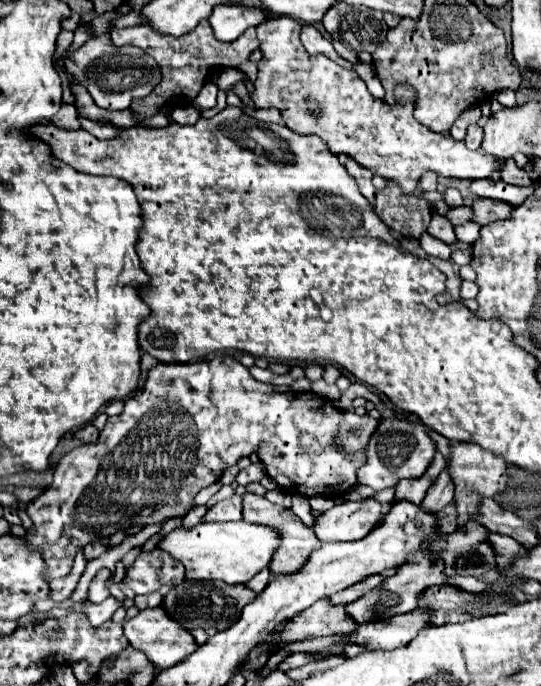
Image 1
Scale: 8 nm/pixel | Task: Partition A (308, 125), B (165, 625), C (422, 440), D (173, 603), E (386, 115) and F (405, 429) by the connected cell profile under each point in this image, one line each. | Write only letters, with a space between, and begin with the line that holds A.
A E
B
C F
D

